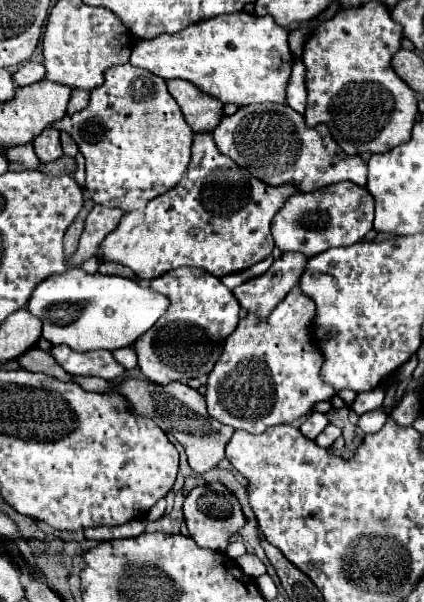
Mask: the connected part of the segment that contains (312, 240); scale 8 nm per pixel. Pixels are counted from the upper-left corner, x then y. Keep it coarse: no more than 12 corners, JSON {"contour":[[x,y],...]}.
{"contour":[[354,182],[294,194],[272,218],[282,252],[308,258],[372,232]]}

